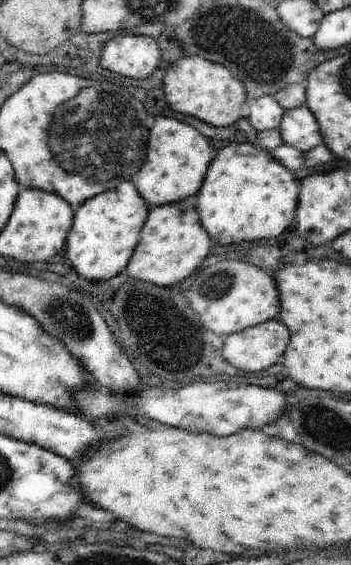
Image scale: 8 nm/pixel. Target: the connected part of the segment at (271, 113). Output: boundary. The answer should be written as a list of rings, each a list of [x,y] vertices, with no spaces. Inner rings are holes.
[[[273,94],[257,97],[246,105],[245,115],[257,131],[277,129],[285,111]]]

